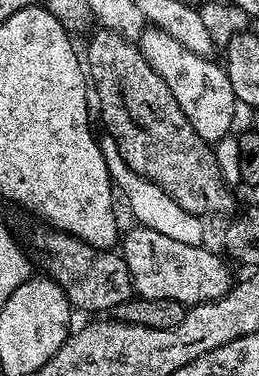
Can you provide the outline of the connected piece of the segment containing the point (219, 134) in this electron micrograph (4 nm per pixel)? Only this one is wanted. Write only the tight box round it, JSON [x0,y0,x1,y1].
[137,27,237,143]

